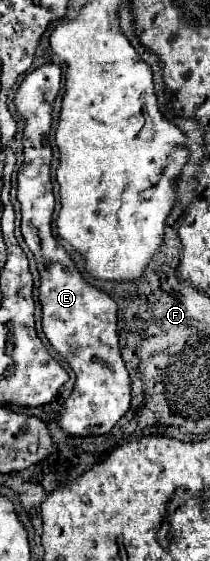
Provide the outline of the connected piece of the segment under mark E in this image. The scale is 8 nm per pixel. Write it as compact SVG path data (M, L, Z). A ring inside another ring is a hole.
M42 65L30 71L16 91L16 111L26 119L24 161L18 171L18 201L22 207L22 237L40 261L40 303L42 329L50 345L66 359L76 373L76 383L60 407L60 429L74 437L108 433L130 407L130 377L118 351L116 301L90 285L76 269L68 251L52 235L54 193L50 181L52 147L48 133L52 127L52 103L60 91L62 71L58 65Z

